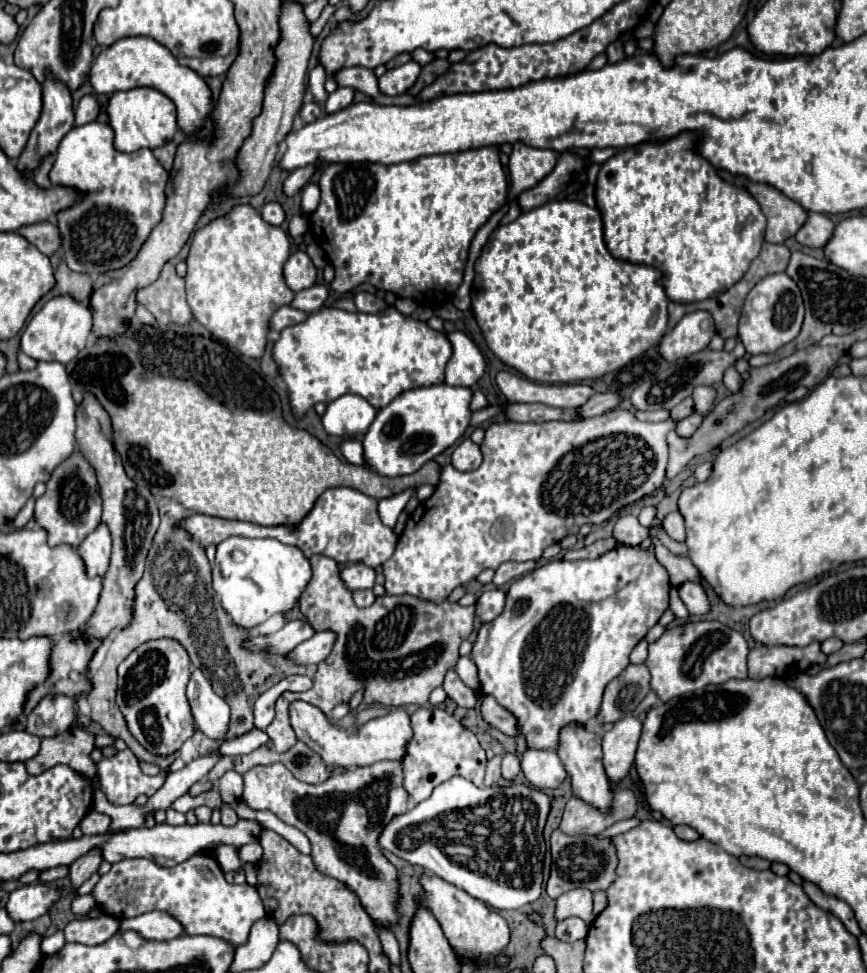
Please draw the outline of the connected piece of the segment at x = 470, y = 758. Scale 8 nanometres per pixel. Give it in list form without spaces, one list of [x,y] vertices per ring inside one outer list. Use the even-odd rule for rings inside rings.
[[[422,706],[410,716],[410,720],[414,736],[408,742],[408,752],[402,760],[402,770],[404,770],[404,788],[414,804],[420,804],[426,798],[430,798],[432,790],[438,784],[454,776],[462,776],[474,782],[476,786],[484,784],[486,752],[472,730],[464,728],[452,714],[448,714],[440,706]]]

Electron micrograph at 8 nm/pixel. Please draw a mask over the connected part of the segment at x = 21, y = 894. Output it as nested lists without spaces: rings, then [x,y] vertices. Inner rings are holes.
[[[40,882],[36,884],[28,884],[22,888],[16,888],[8,902],[6,902],[6,912],[14,922],[22,922],[22,920],[36,920],[38,916],[46,914],[50,904],[54,900],[58,900],[60,892],[52,890]]]

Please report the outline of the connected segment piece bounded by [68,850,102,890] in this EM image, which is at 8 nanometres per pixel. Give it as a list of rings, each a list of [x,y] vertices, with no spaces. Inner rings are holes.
[[[92,850],[92,854],[86,854],[84,858],[78,858],[72,866],[70,866],[70,884],[72,884],[72,890],[78,890],[82,886],[84,880],[88,880],[100,866],[102,858],[100,858],[100,852],[98,850]]]

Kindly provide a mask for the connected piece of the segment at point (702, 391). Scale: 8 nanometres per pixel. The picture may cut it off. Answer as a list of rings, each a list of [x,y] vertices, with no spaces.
[[[698,386],[698,388],[694,390],[692,398],[694,398],[694,402],[696,402],[696,412],[698,412],[700,416],[706,416],[706,414],[708,414],[708,410],[712,408],[714,396],[716,396],[716,392],[714,392],[710,386]]]

